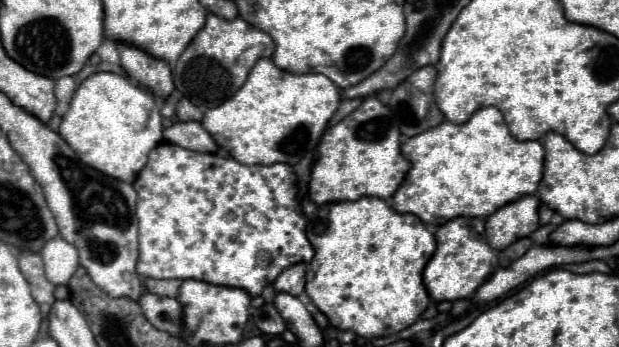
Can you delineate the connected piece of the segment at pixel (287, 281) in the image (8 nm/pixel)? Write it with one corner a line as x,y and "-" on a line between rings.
296,263
278,275
278,279
274,281
274,289
298,297
304,293
304,281
306,281
304,275
306,275
306,263

